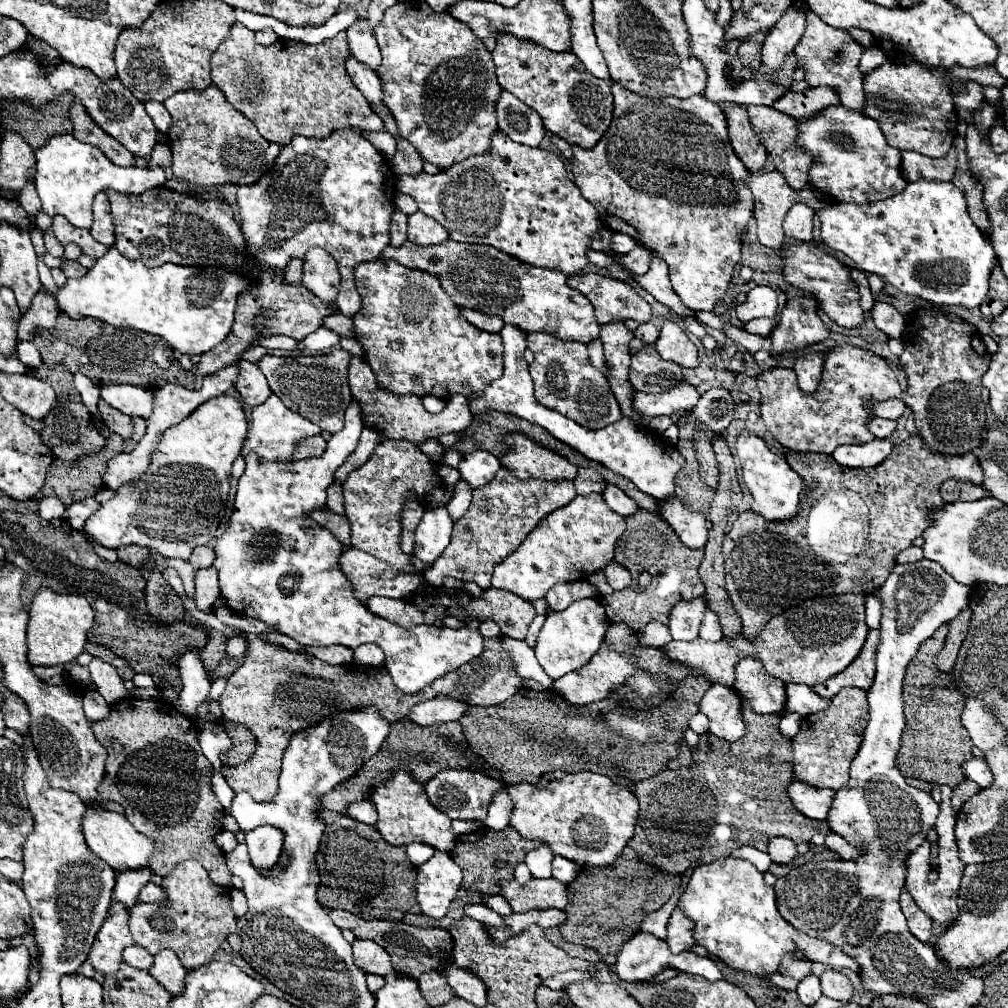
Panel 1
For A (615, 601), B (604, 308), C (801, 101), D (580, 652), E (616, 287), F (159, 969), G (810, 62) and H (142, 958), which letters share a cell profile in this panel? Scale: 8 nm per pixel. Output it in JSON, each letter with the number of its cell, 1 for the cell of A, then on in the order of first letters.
{"A":1,"B":2,"C":3,"D":4,"E":2,"F":5,"G":6,"H":7}

